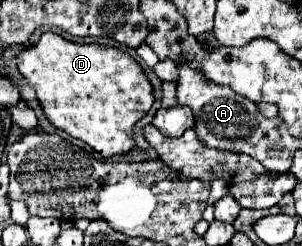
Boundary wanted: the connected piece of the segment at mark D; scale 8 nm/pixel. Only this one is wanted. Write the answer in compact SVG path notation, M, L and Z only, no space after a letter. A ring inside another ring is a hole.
M44 32L40 40L32 46L26 46L16 56L16 66L20 74L30 82L36 90L40 106L50 120L52 126L64 130L66 134L86 142L104 158L124 154L134 146L132 128L136 120L140 120L152 106L152 84L144 76L138 62L124 50L114 46L100 46L100 44L74 44L56 32Z

